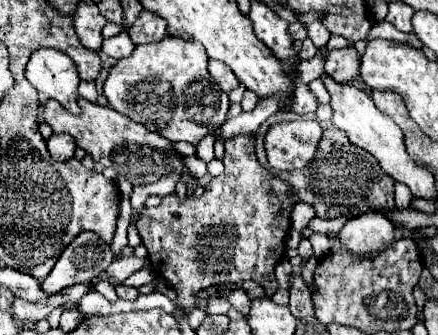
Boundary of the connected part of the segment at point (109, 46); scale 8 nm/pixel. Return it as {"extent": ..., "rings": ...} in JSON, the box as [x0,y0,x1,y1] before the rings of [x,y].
{"extent":[101,32,135,60],"rings":[[[119,32],[117,36],[105,38],[105,40],[103,40],[103,46],[101,46],[101,50],[103,50],[107,56],[117,58],[117,60],[129,56],[129,54],[133,52],[133,48],[135,48],[135,44],[131,42],[131,38],[129,38],[127,32]]]}

